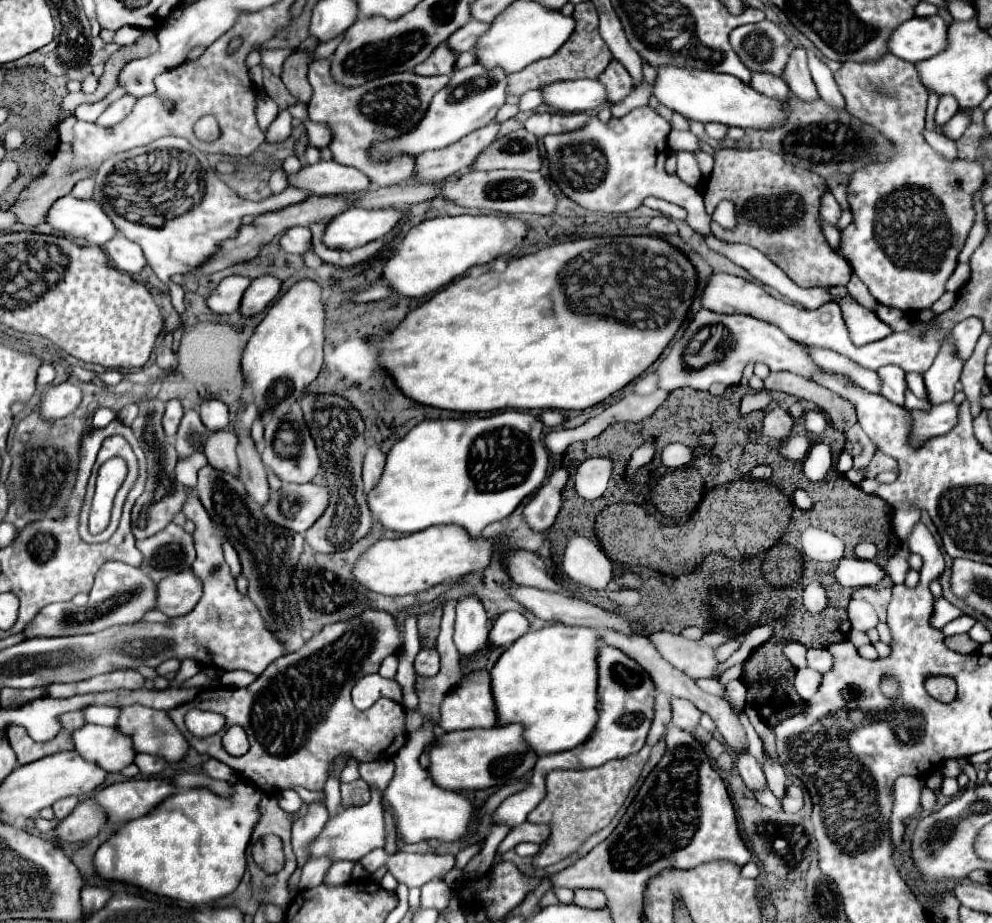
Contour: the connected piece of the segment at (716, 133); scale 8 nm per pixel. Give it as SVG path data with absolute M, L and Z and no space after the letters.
M707 123L707 125L705 125L707 135L713 139L725 139L725 135L727 135L729 129L731 129L731 127L729 127L729 125L723 125L723 123L721 123L719 127L717 127L717 123Z

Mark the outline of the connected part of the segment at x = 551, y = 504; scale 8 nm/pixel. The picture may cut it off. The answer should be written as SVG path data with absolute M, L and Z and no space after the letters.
M561 467L525 505L523 517L537 533L547 533L549 527L553 525L561 507L561 489L565 483L567 483L567 471L565 467Z

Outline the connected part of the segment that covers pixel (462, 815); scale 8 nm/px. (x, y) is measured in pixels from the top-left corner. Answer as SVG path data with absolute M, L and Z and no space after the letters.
M429 719L421 729L409 733L405 747L401 747L399 753L395 755L395 775L383 793L385 801L395 811L395 829L405 843L419 843L429 839L441 841L461 839L469 831L475 815L475 809L465 795L455 791L443 791L429 779L427 771L417 771L421 769L419 755L423 753L427 741L433 741L433 737L435 737L433 723Z

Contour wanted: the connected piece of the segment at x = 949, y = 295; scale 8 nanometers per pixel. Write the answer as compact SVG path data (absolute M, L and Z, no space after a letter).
M947 291L945 295L941 295L941 299L939 299L937 303L933 303L933 305L931 305L931 309L933 309L935 313L945 313L947 309L951 309L951 307L955 305L955 301L957 301L957 293Z

